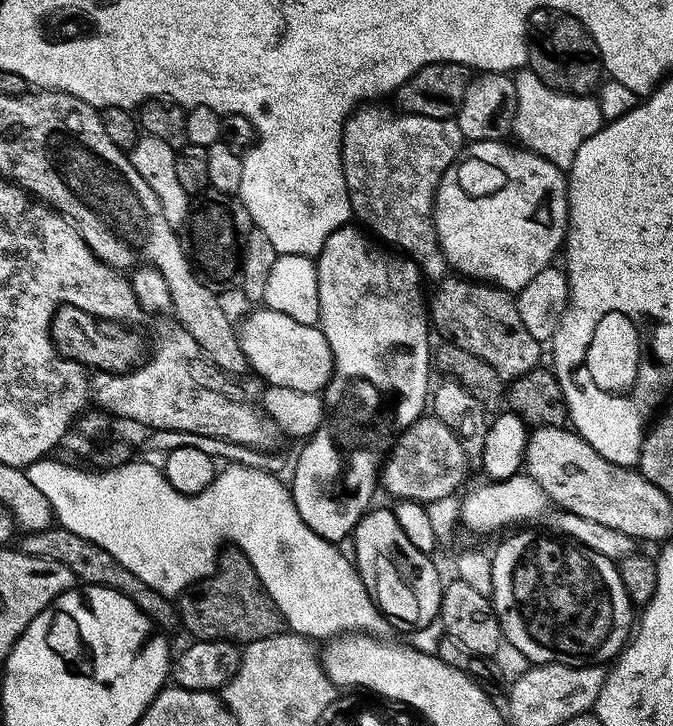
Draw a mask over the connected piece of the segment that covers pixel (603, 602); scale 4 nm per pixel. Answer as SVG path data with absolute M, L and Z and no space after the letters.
M516 532L513 536L506 537L493 552L492 550L490 552L493 576L493 590L490 599L492 608L495 610L496 617L500 623L503 639L507 643L509 640L532 664L575 664L577 666L594 664L600 666L605 663L603 660L608 660L607 662L615 661L624 645L629 643L630 633L634 628L634 612L632 616L634 604L629 600L628 594L624 589L617 565L611 560L602 558L602 554L594 554L594 550L590 550L586 546L574 544L567 538L557 538L552 534L547 535L535 536L532 532Z

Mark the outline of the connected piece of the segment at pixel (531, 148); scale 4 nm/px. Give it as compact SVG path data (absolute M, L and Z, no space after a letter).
M520 70L514 76L516 82L516 113L512 132L519 143L529 152L536 152L562 170L571 168L578 146L586 142L605 123L606 116L600 113L600 104L591 95L568 96L547 88L530 70Z

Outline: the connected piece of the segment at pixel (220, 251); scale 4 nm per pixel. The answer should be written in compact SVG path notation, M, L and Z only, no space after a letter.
M217 192L211 197L213 200L201 199L200 205L193 207L188 213L188 220L182 229L182 243L184 255L192 263L192 270L199 276L203 284L213 290L220 290L223 284L228 284L240 275L240 259L244 256L244 243L253 230L252 219L246 206L235 195L227 192Z

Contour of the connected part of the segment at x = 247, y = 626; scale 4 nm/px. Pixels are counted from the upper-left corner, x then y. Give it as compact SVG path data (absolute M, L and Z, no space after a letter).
M235 550L221 555L218 567L210 576L196 581L191 589L179 597L178 620L198 640L230 640L241 646L276 636L285 631L286 621L274 598L262 586L254 566Z

